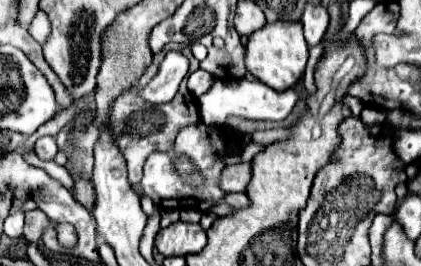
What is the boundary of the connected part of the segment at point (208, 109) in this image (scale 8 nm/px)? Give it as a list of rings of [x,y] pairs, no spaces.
[[[237,78],[237,80],[215,80],[211,90],[207,90],[203,96],[199,96],[199,114],[201,122],[213,128],[219,128],[225,124],[229,116],[235,118],[245,118],[245,120],[285,120],[293,106],[297,102],[297,92],[295,90],[285,90],[285,92],[273,92],[273,88],[265,86],[259,80],[247,80],[247,78]]]

